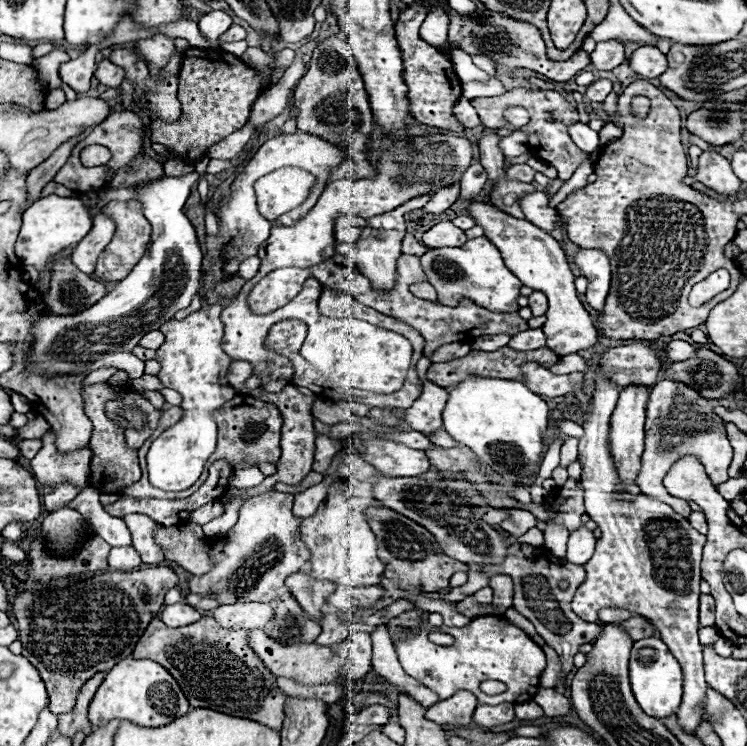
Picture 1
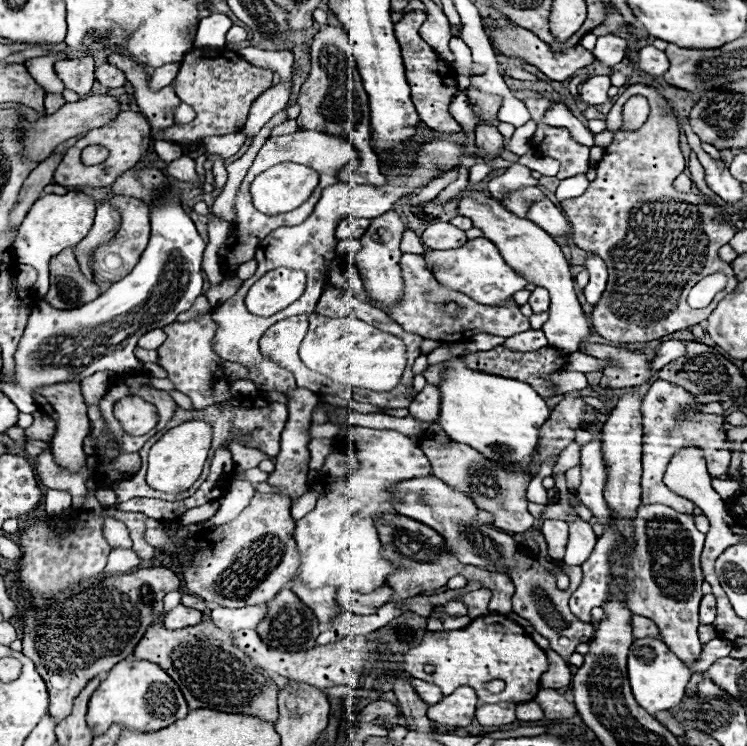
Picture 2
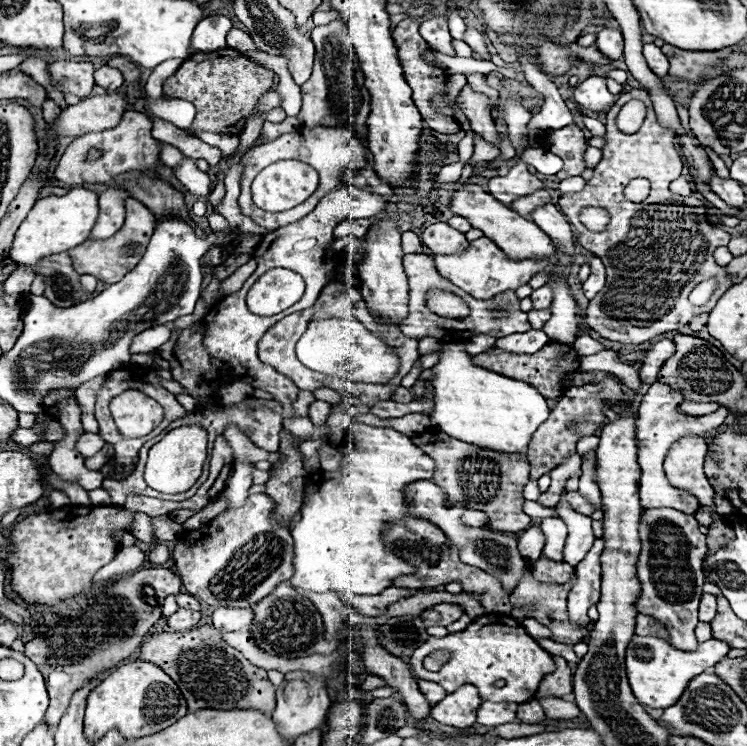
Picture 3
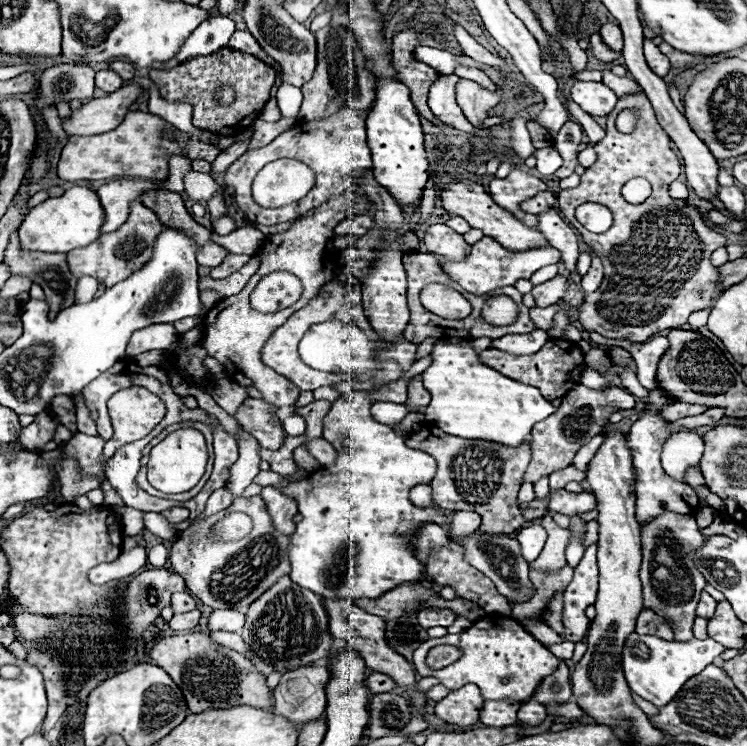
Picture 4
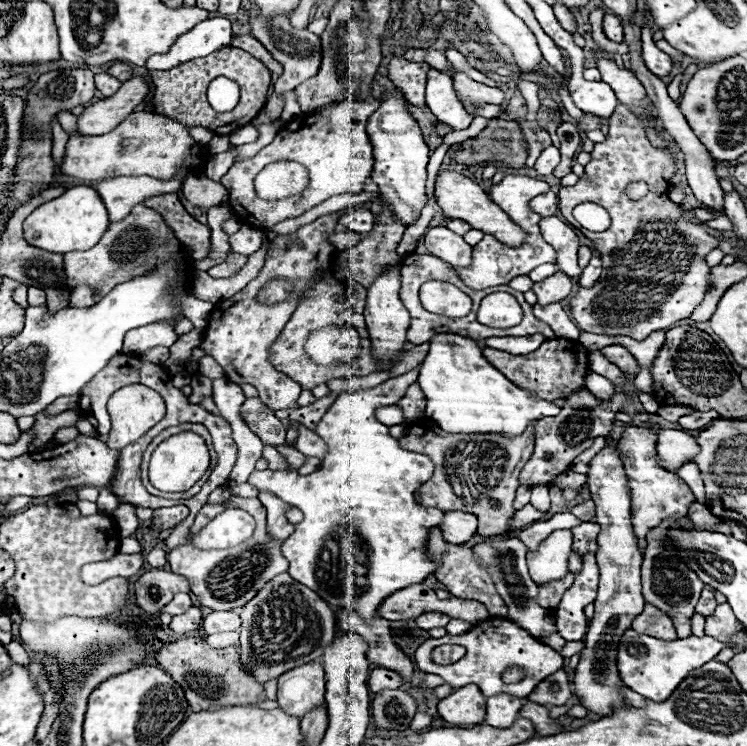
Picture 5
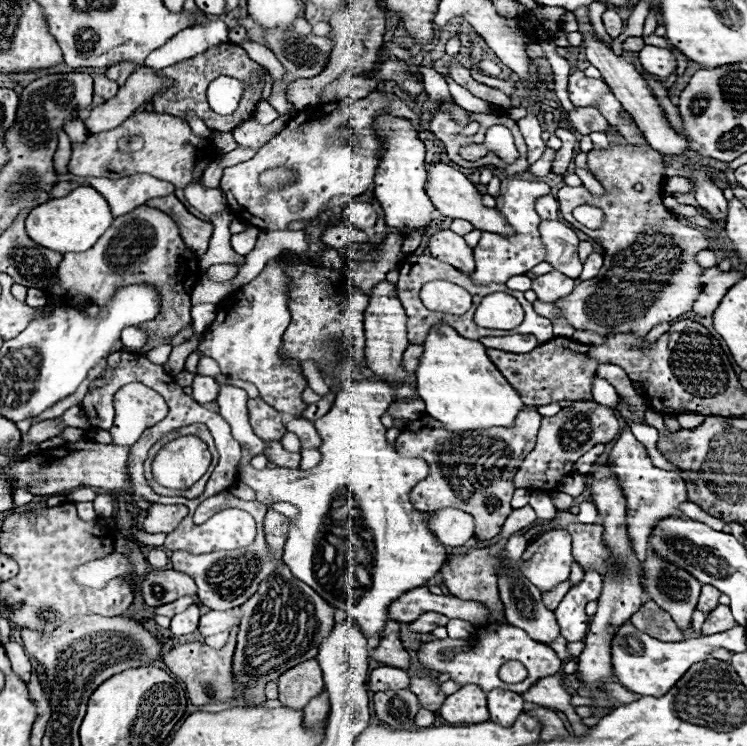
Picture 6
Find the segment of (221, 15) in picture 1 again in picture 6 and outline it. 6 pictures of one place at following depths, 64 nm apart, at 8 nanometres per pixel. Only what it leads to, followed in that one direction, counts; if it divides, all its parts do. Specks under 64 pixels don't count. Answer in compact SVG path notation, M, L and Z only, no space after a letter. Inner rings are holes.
M212 20L206 26L200 24L194 28L186 28L184 32L178 32L176 36L172 36L172 40L168 40L168 44L156 48L156 52L152 52L144 64L156 70L162 70L180 60L188 60L196 54L202 54L210 46L226 42L226 40L228 40L226 22Z

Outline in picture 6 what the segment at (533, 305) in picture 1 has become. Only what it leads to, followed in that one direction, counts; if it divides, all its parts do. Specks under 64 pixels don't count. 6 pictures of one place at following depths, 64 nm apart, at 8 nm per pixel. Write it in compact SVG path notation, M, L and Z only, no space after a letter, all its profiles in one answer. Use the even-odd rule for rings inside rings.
M548 272L532 280L532 290L538 294L542 302L556 302L558 298L568 296L576 286L576 280L564 276L562 272Z

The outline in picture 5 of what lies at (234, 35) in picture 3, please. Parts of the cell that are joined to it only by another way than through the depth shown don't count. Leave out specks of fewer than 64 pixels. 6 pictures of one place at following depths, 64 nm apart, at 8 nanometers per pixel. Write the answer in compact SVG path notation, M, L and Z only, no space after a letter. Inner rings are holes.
M236 36L232 38L232 46L248 50L256 60L260 60L272 74L282 74L282 66L272 58L272 54L252 36Z

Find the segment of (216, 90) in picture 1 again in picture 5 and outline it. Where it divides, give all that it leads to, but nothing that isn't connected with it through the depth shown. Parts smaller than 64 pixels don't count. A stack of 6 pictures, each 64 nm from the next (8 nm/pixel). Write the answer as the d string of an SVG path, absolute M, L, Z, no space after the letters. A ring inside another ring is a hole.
M226 46L226 48L212 52L210 56L184 62L180 66L170 68L170 70L160 70L160 72L152 70L150 78L156 86L154 88L154 108L156 108L156 112L162 112L170 118L176 118L186 126L202 124L208 130L218 132L220 128L224 128L224 126L228 128L228 124L232 124L240 118L246 118L246 124L254 120L254 116L266 104L266 92L268 92L268 86L270 86L270 80L272 80L272 72L262 62L252 58L248 52L234 48L234 46ZM218 76L226 76L230 80L236 80L238 86L240 86L240 102L232 112L226 112L226 114L214 112L208 104L208 100L206 100L208 84Z

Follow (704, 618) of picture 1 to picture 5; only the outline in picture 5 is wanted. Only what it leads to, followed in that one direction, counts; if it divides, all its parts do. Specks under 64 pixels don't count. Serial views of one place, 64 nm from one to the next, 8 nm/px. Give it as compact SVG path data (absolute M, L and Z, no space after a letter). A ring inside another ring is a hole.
M704 588L702 590L702 596L700 596L698 604L696 604L696 612L698 614L702 614L702 616L710 616L712 612L714 612L714 608L716 608L716 598L714 598L714 594L716 594L716 590L712 590L712 588Z

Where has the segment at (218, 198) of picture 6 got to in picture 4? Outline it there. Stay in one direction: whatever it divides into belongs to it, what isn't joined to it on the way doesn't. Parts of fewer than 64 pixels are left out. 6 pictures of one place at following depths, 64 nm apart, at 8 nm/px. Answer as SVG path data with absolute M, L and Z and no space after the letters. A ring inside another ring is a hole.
M190 170L184 176L184 192L196 202L208 202L220 190L224 190L224 186L220 182L216 182L210 174L202 174L202 172Z

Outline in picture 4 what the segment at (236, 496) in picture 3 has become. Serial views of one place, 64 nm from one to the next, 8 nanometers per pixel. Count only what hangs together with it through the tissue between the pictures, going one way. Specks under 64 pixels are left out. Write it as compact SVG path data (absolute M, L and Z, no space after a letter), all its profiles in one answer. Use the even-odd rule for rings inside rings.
M238 428L238 452L240 452L240 458L230 468L230 480L226 484L226 488L234 496L240 496L242 490L252 482L252 478L258 472L258 464L260 464L260 454L258 454L260 444L252 440L248 432L242 432L242 428Z

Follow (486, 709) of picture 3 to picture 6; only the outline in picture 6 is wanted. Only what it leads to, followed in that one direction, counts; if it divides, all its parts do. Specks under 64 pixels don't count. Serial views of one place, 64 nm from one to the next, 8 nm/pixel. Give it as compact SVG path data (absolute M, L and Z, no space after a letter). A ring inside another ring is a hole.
M496 688L488 692L488 710L490 710L490 720L502 726L512 726L516 718L524 712L526 702L522 700L520 694Z

